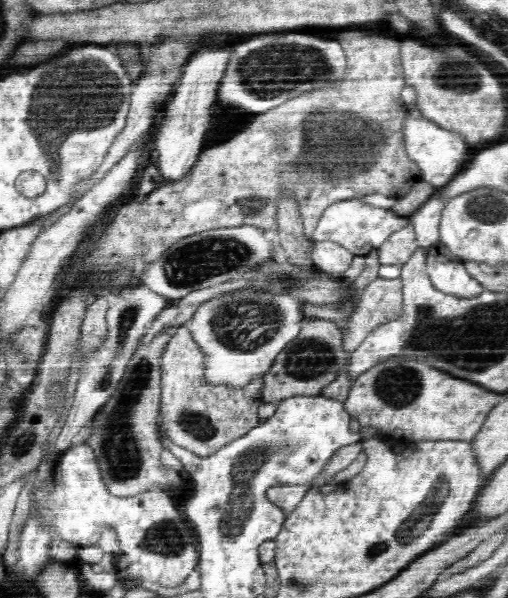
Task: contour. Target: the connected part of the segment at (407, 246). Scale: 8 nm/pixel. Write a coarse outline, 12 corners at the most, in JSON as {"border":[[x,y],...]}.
{"border":[[414,226],[398,229],[377,248],[382,265],[405,264],[418,249]]}

